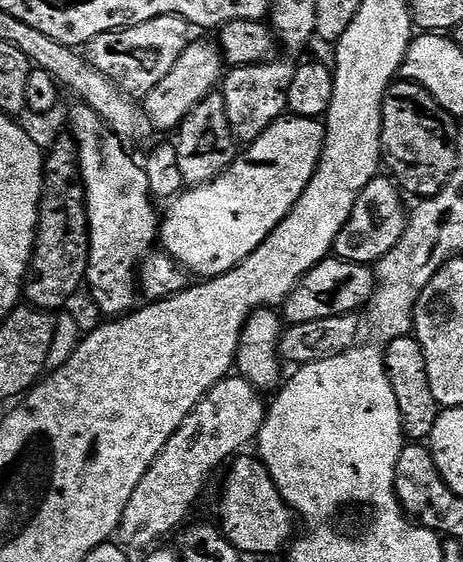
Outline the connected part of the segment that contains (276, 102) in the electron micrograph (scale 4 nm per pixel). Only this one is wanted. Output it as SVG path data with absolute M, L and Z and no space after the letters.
M266 60L258 62L256 66L239 66L224 75L227 120L238 143L248 144L259 140L259 136L263 136L263 132L267 132L267 128L278 122L289 109L287 92L291 92L295 66L294 63L277 61Z

